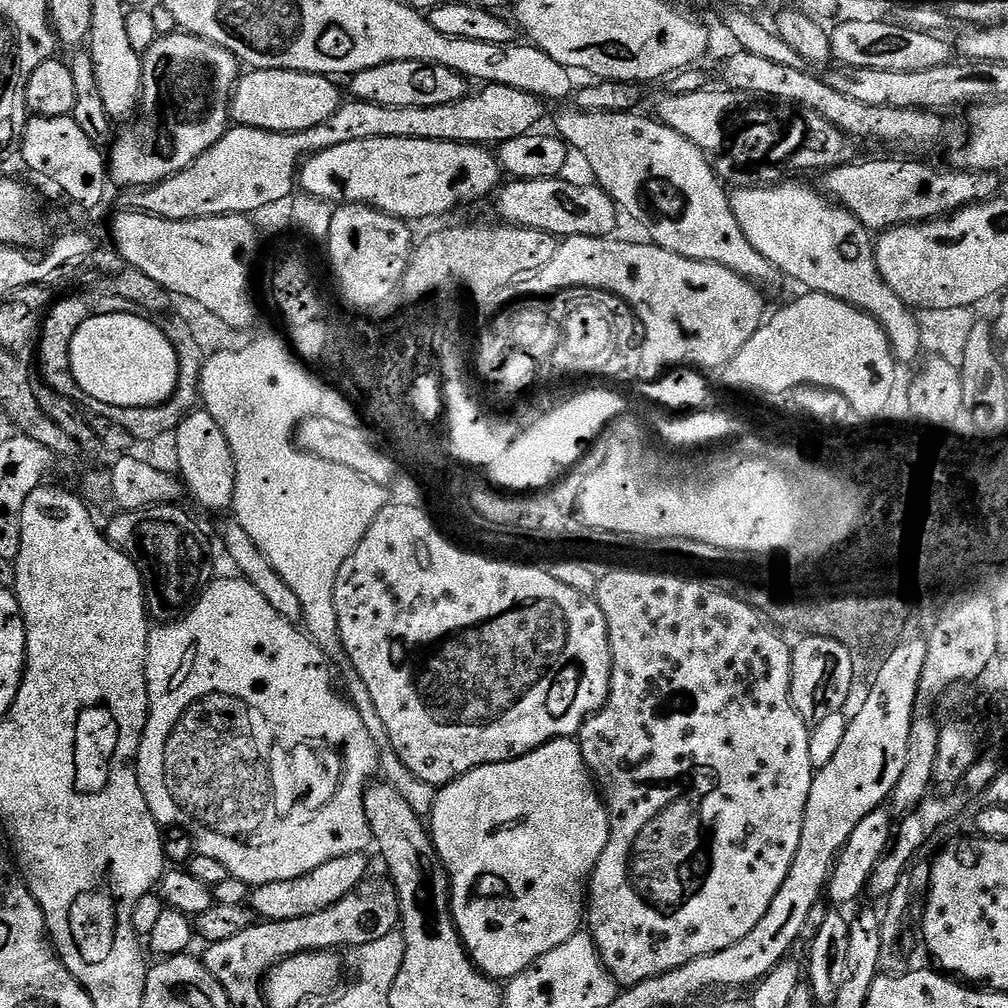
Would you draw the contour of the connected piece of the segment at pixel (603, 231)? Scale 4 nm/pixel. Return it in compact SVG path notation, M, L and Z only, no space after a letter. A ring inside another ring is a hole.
M565 178L551 180L517 180L505 183L495 197L499 219L522 228L551 232L557 238L570 236L611 237L616 228L616 203L595 183L571 184Z

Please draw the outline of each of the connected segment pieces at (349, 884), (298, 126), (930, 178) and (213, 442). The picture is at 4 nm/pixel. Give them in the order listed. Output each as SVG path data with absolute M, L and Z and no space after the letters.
M364 852L346 854L301 876L288 876L286 882L257 884L250 894L250 907L264 922L290 922L294 918L310 918L318 910L330 910L334 902L346 898L369 875L366 857Z
M257 68L241 75L232 94L231 119L246 128L261 128L267 132L301 132L310 130L330 114L339 110L342 97L335 79L313 76L311 72Z
M868 160L865 164L856 163L849 162L840 168L827 169L823 173L822 188L835 203L854 214L854 218L858 218L858 222L862 222L869 230L897 228L900 224L919 224L926 220L935 220L938 216L957 212L967 204L978 204L981 200L993 199L1001 191L1001 177L991 172L939 172L938 169L931 168L928 164L919 164L916 160Z
M193 410L177 426L176 464L178 475L189 497L193 496L208 512L224 512L232 508L236 493L236 459L228 441L228 432L207 410Z

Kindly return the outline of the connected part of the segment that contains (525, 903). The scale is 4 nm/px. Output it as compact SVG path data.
M565 738L551 740L549 744L543 744L541 748L535 748L516 760L478 766L462 774L462 778L443 785L435 793L430 815L430 835L432 845L440 855L440 861L447 868L448 879L452 882L452 921L460 931L460 941L464 943L469 956L485 976L490 976L497 982L507 982L512 977L522 974L522 970L526 970L535 960L542 958L542 954L550 954L554 946L562 946L566 938L574 938L574 934L581 931L586 920L586 885L591 881L598 858L602 858L602 850L606 850L606 842L610 838L610 822L608 807L604 805L603 795L582 758L579 743L575 739Z

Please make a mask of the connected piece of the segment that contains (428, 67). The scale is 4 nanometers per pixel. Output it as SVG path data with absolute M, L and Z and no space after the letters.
M421 60L386 62L382 66L374 66L370 70L354 72L350 77L350 83L352 83L351 95L355 99L374 102L378 106L446 106L446 102L458 102L470 95L470 84L465 76L458 74L450 66L431 64Z

